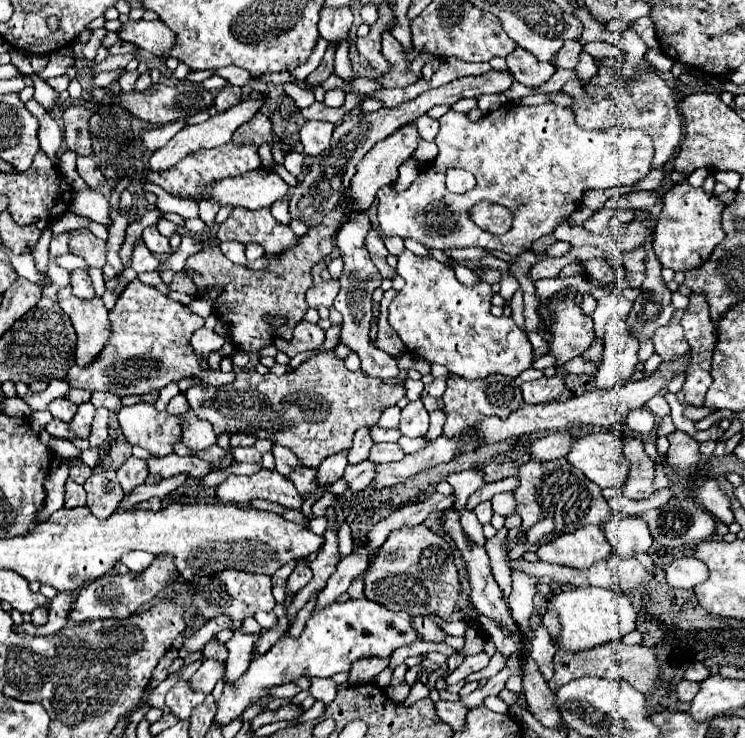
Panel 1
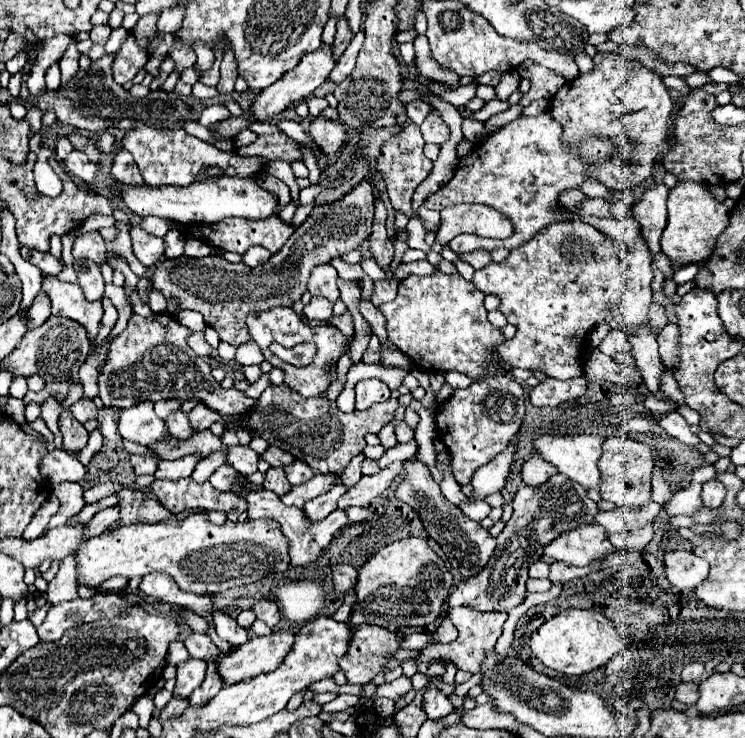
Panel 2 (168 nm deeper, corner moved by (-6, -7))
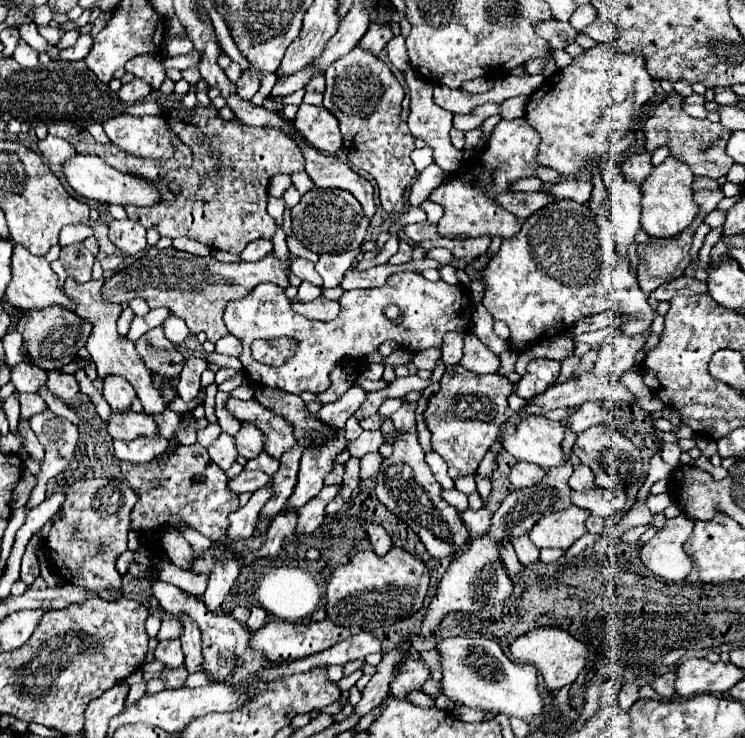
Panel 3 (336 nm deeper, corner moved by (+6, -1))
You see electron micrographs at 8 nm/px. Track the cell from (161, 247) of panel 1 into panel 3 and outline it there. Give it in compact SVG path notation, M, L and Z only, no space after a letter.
M112 220L108 224L108 238L116 248L130 256L146 248L146 228L132 220Z

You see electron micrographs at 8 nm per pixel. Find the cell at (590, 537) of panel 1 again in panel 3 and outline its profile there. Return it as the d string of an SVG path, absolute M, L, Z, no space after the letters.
M570 506L540 518L540 522L536 522L536 526L532 526L528 534L538 548L568 550L580 536L586 534L584 520L588 516L590 516L588 510Z

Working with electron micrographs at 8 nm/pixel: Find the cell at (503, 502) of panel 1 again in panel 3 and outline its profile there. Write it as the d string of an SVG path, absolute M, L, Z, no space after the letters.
M470 474L456 478L456 480L454 480L454 486L456 486L460 492L464 492L464 494L476 492L476 482L474 482L474 476L470 476Z

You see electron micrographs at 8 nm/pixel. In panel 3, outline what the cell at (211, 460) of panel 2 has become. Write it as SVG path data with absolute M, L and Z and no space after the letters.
M208 424L206 428L202 428L200 432L198 432L198 442L202 444L202 446L208 446L208 444L212 444L218 436L220 436L220 426L218 424Z

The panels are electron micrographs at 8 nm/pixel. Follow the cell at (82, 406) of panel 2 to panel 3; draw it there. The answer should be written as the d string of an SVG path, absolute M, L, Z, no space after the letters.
M56 368L56 370L48 370L46 376L48 376L48 382L46 382L48 390L60 396L64 402L70 402L80 392L74 374L64 374L60 368Z

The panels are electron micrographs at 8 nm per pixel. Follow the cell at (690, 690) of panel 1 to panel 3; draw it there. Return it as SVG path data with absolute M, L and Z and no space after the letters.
M666 672L662 674L660 678L656 678L652 682L652 688L662 696L662 698L674 698L674 680L676 680L676 674L674 672Z

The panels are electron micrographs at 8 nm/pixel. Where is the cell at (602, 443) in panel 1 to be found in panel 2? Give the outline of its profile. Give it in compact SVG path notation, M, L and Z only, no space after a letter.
M584 434L584 436L540 436L536 440L536 452L554 464L558 472L566 474L570 480L582 484L586 490L598 490L602 476L598 470L598 460L602 456L604 436Z

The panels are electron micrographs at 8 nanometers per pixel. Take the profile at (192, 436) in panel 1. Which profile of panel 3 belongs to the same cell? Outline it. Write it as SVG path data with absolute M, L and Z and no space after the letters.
M68 276L66 282L64 282L64 292L68 294L68 298L72 298L72 302L76 302L76 310L74 310L74 312L94 324L94 330L92 330L92 334L90 334L90 338L88 338L88 344L86 344L86 350L90 352L90 356L92 356L92 360L94 360L94 364L96 364L96 370L98 370L98 376L100 376L100 378L104 378L104 376L110 374L110 372L124 376L124 378L134 386L134 390L136 390L140 402L142 402L144 410L146 410L146 412L160 414L160 412L164 412L168 406L164 406L164 400L160 398L160 390L152 384L152 374L150 374L150 370L144 366L140 354L136 352L134 342L120 338L120 334L118 334L118 330L116 330L116 322L118 322L118 316L120 316L120 312L122 312L122 306L120 306L120 304L108 304L108 302L102 298L102 294L100 294L102 286L104 286L104 280L90 280L90 282L86 282L86 284L78 284L78 282L74 282L74 278L70 278L70 276Z

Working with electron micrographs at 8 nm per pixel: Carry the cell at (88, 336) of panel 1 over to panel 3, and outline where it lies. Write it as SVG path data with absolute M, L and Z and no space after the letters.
M14 246L10 268L12 268L12 280L8 284L6 298L12 306L28 310L28 308L44 308L44 306L50 306L50 304L60 304L68 310L74 310L74 302L58 288L58 276L50 268L46 258L30 254L24 246Z

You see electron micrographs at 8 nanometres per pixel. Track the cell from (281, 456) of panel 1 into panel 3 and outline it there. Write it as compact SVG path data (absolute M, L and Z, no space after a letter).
M248 422L242 424L242 428L234 436L234 440L236 440L238 454L244 456L244 458L256 458L264 450L264 436L262 436L262 432L256 426L248 424Z

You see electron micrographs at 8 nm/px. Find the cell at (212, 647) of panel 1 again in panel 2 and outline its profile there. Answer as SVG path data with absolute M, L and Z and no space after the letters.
M192 632L190 636L184 638L184 646L188 648L192 658L204 660L204 656L216 656L216 658L222 656L222 652L216 650L216 644L212 644L212 640L208 636L202 636L196 632Z

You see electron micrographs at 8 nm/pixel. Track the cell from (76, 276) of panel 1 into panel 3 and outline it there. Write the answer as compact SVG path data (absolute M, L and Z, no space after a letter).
M84 244L64 246L62 254L60 254L60 262L66 268L68 276L72 276L78 284L84 284L92 278L94 260L96 258L90 254L90 250L84 248Z

